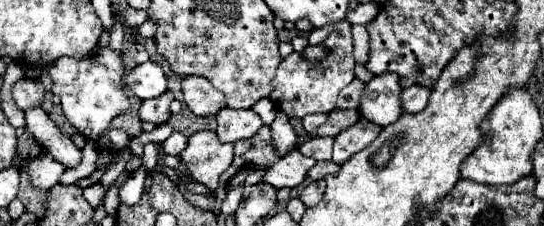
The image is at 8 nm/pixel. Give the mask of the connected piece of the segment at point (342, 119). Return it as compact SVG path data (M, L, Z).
M333 109L329 113L329 119L315 131L315 135L331 135L337 137L341 131L351 127L353 123L359 121L357 111L345 111L345 109Z

